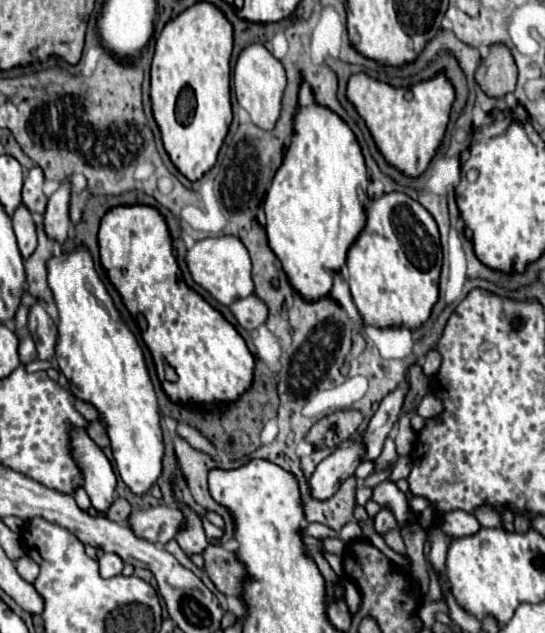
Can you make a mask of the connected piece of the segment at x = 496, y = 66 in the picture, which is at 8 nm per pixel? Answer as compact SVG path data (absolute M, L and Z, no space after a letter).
M503 43L491 45L487 59L477 67L475 79L491 97L501 97L513 91L517 83L517 65L513 61L511 49Z

